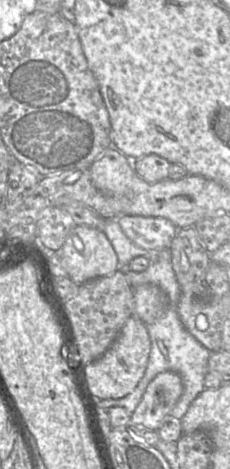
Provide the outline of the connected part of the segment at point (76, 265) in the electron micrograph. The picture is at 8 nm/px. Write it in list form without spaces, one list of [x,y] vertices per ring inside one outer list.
[[[76,225],[56,253],[67,276],[79,285],[119,269],[111,242],[98,228]]]

